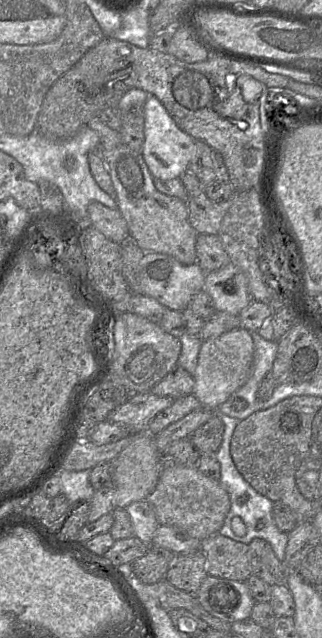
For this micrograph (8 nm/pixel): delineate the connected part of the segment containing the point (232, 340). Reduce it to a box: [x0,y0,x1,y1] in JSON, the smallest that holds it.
[194,327,255,409]

